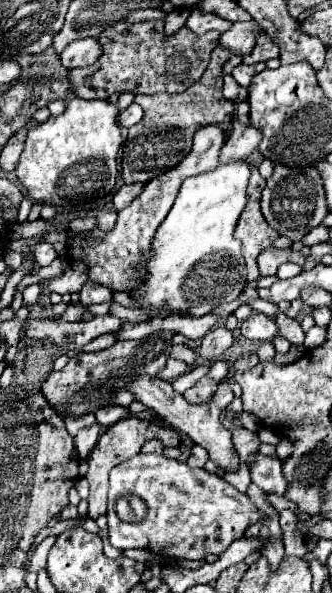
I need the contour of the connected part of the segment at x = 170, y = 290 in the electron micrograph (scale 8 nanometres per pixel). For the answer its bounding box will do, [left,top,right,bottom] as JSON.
[131,162,249,322]

